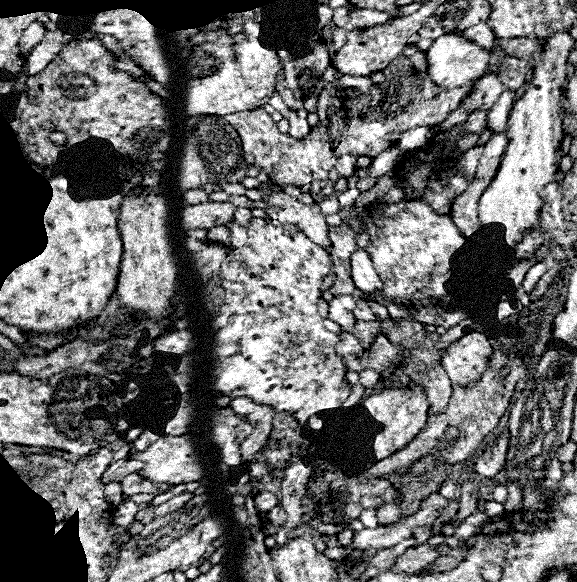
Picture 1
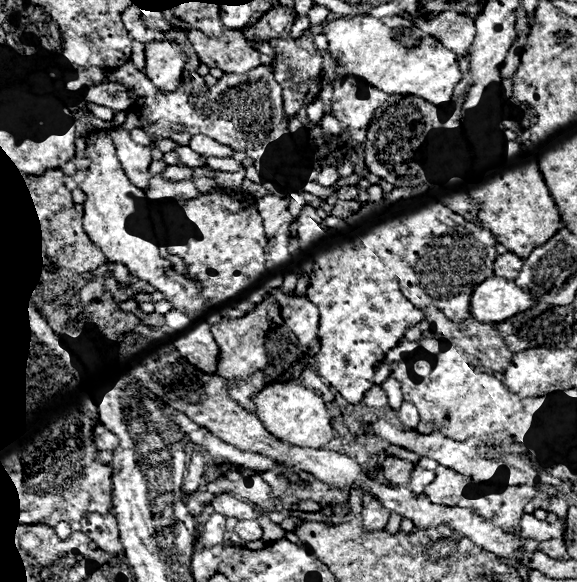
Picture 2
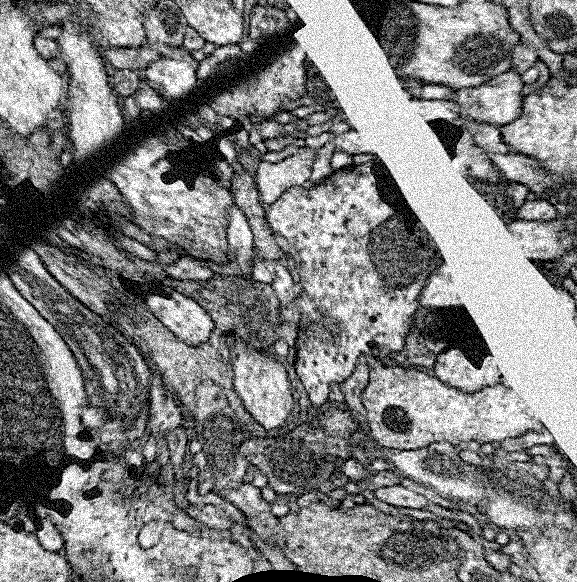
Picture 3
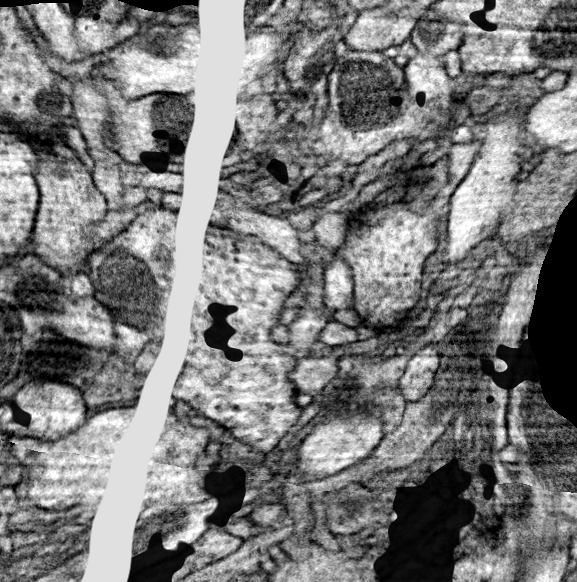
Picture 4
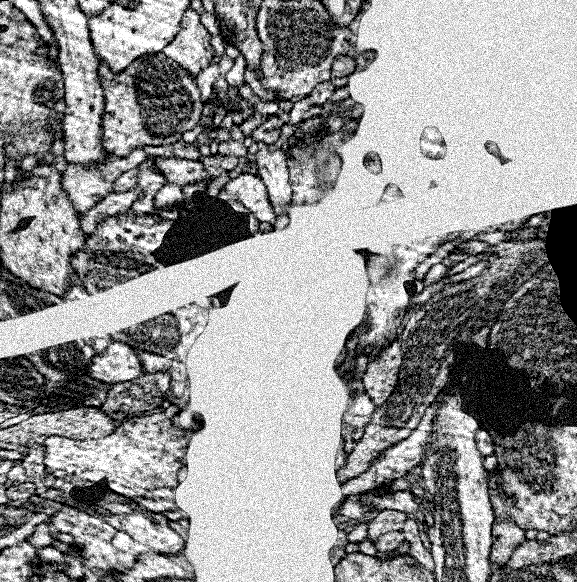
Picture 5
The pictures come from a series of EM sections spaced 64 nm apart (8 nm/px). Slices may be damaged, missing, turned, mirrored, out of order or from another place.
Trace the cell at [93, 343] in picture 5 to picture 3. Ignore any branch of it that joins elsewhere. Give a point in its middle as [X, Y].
[534, 209]

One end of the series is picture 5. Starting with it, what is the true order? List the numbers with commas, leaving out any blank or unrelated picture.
5, 2, 4, 1, 3

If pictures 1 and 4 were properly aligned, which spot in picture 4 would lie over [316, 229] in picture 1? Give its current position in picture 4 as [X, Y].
[280, 242]

